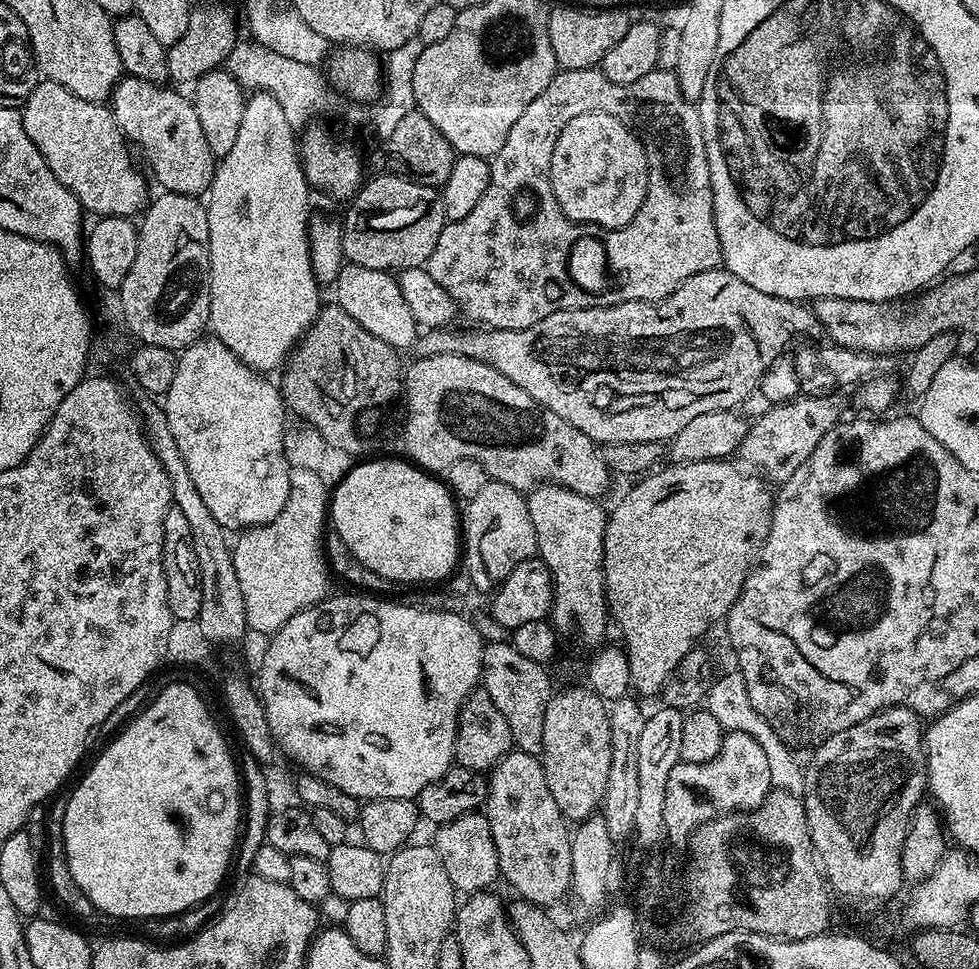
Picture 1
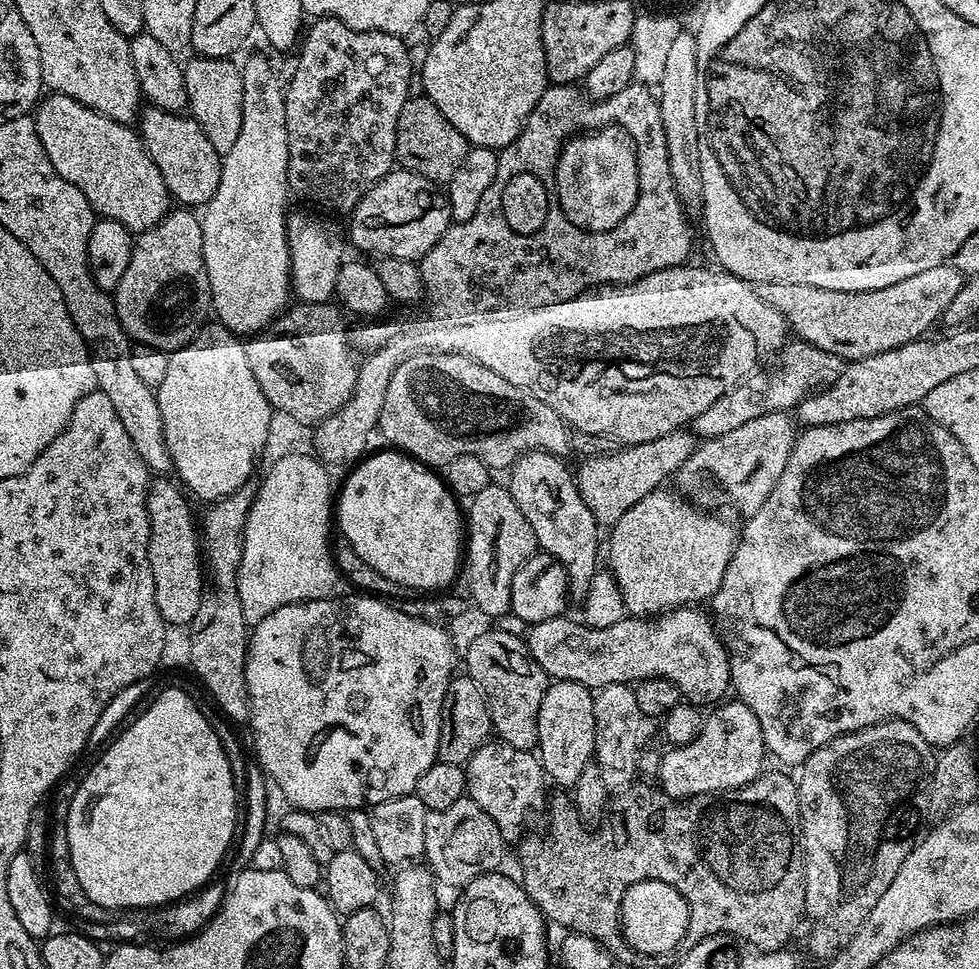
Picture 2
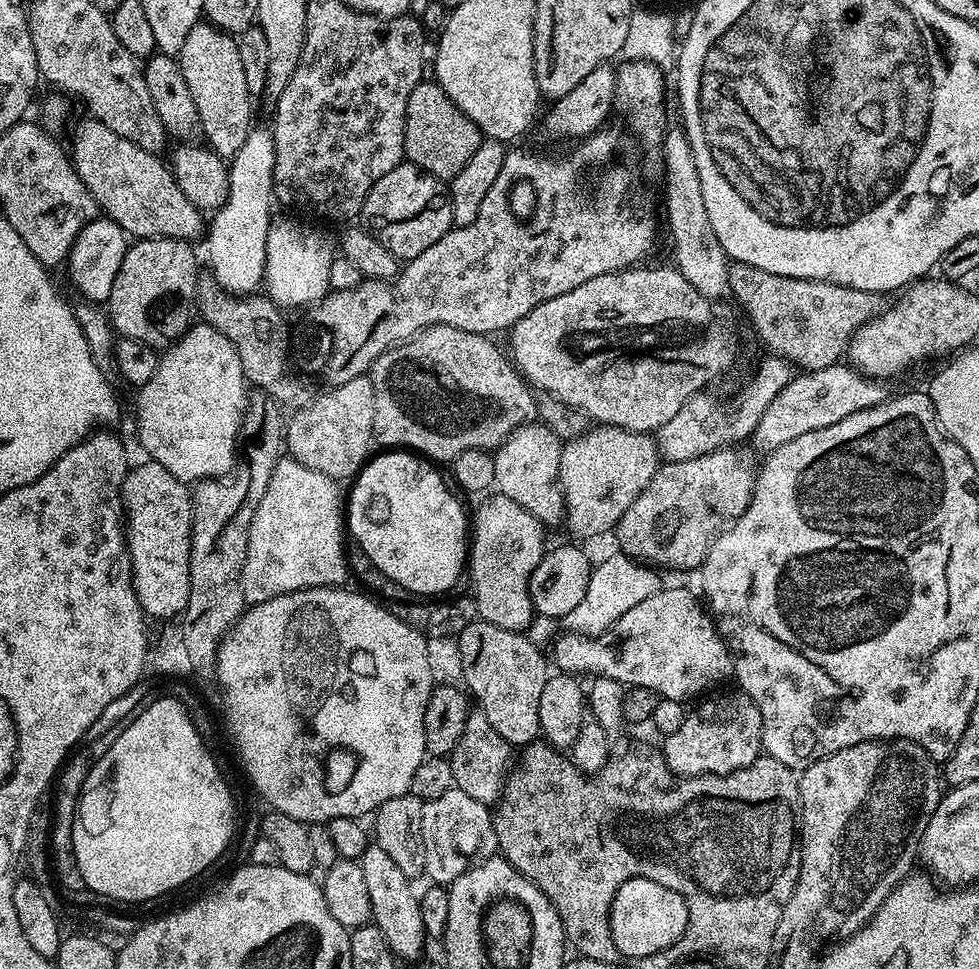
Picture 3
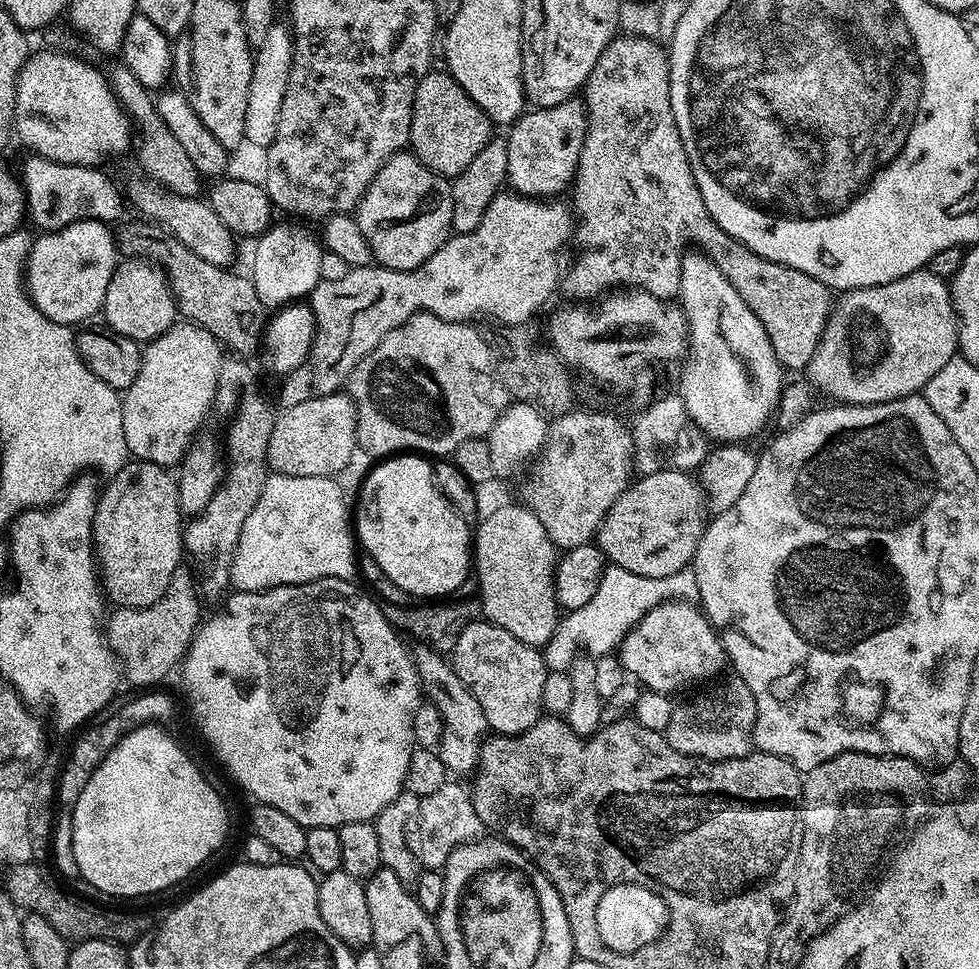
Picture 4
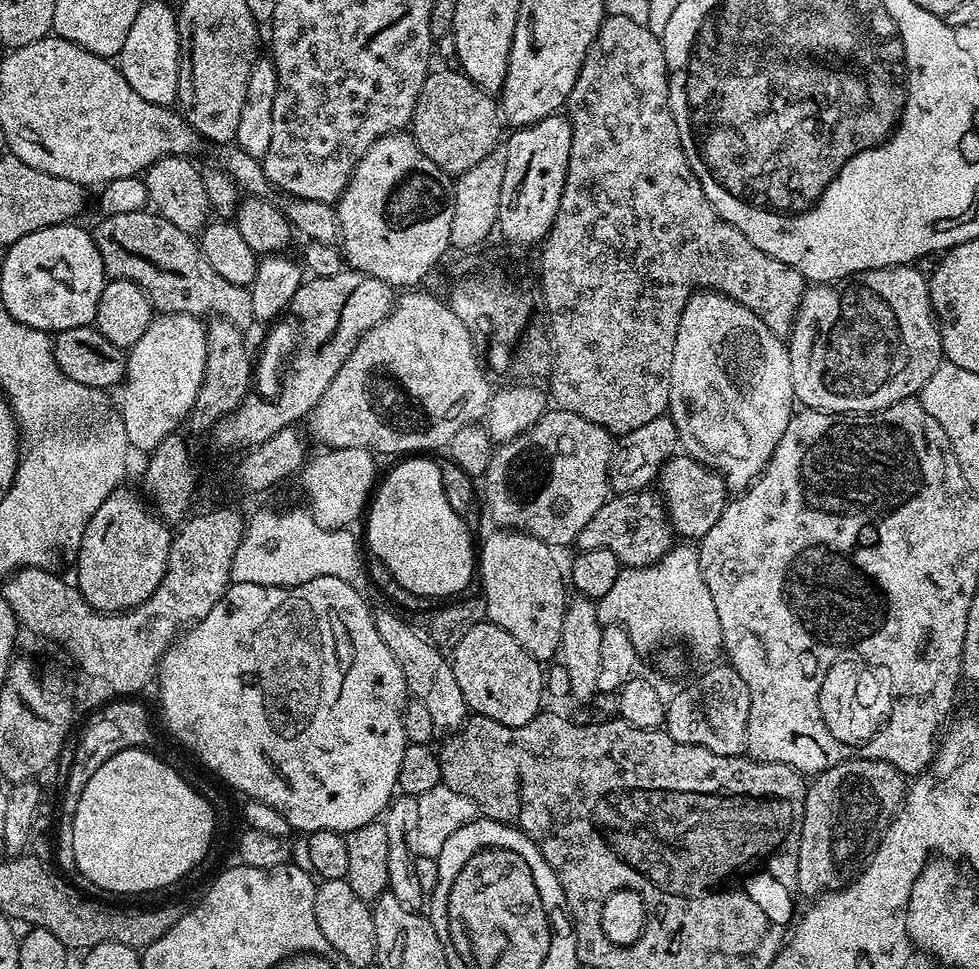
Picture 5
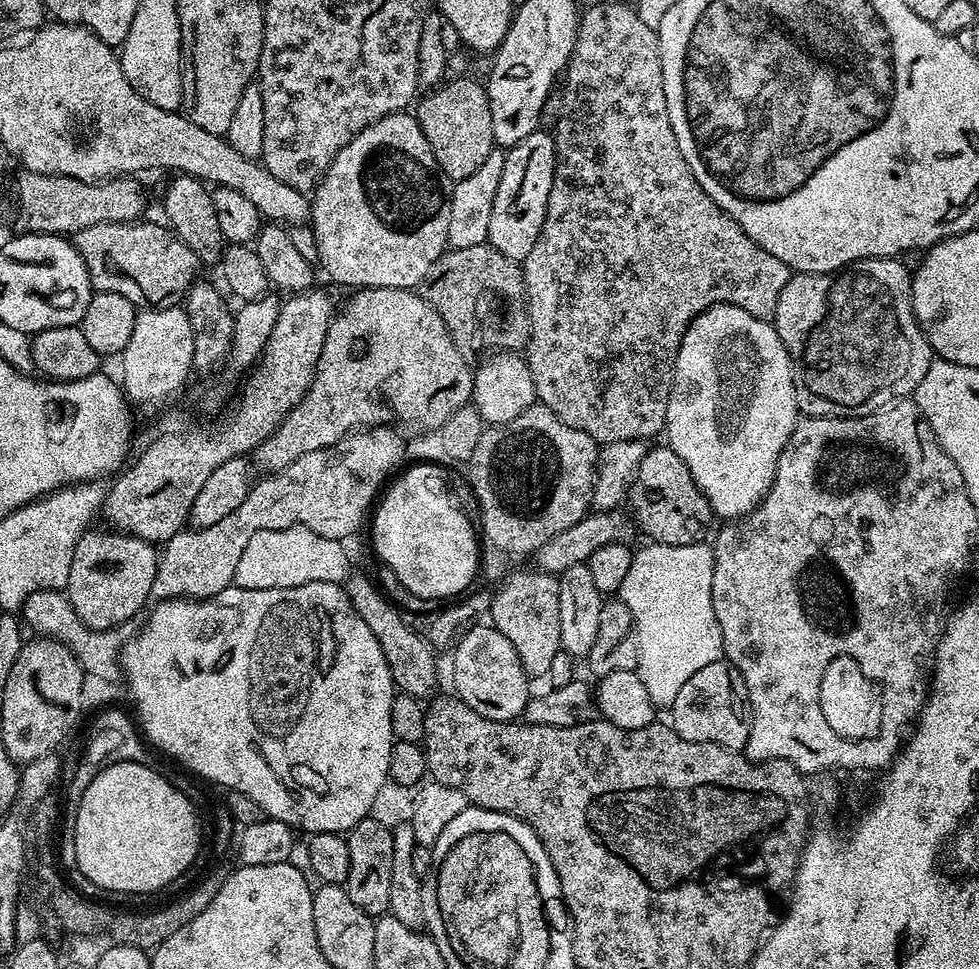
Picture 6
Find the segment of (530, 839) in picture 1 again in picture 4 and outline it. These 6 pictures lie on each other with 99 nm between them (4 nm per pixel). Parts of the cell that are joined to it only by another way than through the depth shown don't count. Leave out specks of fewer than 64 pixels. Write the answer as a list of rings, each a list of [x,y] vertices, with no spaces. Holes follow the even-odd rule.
[[[420,646],[417,649],[414,652],[414,659],[423,695],[427,703],[433,704],[444,719],[442,738],[438,745],[440,757],[448,767],[449,773],[456,775],[457,772],[458,775],[467,777],[475,773],[476,764],[480,760],[480,748],[490,732],[486,714],[482,714],[482,706],[478,706],[478,698],[470,694],[462,678],[458,678],[451,663],[441,653],[427,646]]]

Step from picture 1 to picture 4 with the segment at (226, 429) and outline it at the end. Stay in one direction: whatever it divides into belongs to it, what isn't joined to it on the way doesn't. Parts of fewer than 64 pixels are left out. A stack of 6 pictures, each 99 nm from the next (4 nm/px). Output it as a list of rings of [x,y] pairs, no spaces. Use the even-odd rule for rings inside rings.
[[[177,322],[170,330],[143,345],[142,366],[138,370],[138,378],[134,378],[134,382],[122,396],[122,430],[126,434],[129,453],[135,459],[154,462],[166,469],[171,469],[183,461],[194,443],[194,437],[209,419],[212,399],[218,386],[221,359],[220,341],[214,338],[214,334],[210,334],[210,330],[191,322]]]

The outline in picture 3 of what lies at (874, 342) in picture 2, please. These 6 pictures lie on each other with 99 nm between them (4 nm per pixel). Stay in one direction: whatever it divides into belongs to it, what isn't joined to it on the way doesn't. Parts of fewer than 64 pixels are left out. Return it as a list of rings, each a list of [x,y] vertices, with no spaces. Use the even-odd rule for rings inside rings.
[[[735,262],[728,265],[728,287],[752,322],[757,338],[768,347],[767,351],[809,372],[841,363],[852,335],[886,307],[885,297],[879,292],[854,290],[825,280],[766,274],[758,266]]]

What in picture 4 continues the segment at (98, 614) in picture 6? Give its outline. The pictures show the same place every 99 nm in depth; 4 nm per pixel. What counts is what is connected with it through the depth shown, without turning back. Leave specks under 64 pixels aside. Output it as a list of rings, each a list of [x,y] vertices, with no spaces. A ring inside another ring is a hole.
[[[132,458],[105,484],[108,485],[105,488],[103,485],[99,493],[92,523],[92,545],[96,547],[96,563],[105,597],[111,603],[113,600],[117,609],[150,607],[166,594],[174,574],[181,571],[180,559],[186,556],[177,477],[154,462]]]

